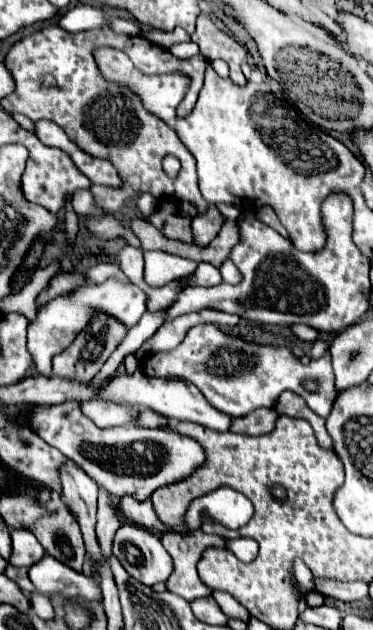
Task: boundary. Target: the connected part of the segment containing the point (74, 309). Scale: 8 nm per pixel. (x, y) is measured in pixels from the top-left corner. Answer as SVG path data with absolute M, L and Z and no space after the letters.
M111 277L101 285L85 285L77 287L75 291L69 291L67 295L55 297L47 301L47 305L37 305L37 315L27 327L27 351L33 357L33 363L41 375L51 375L51 361L59 351L67 349L75 337L91 325L91 319L95 313L113 315L119 319L127 329L135 325L135 321L141 319L145 311L145 293L137 289L133 283L121 283L119 279Z

